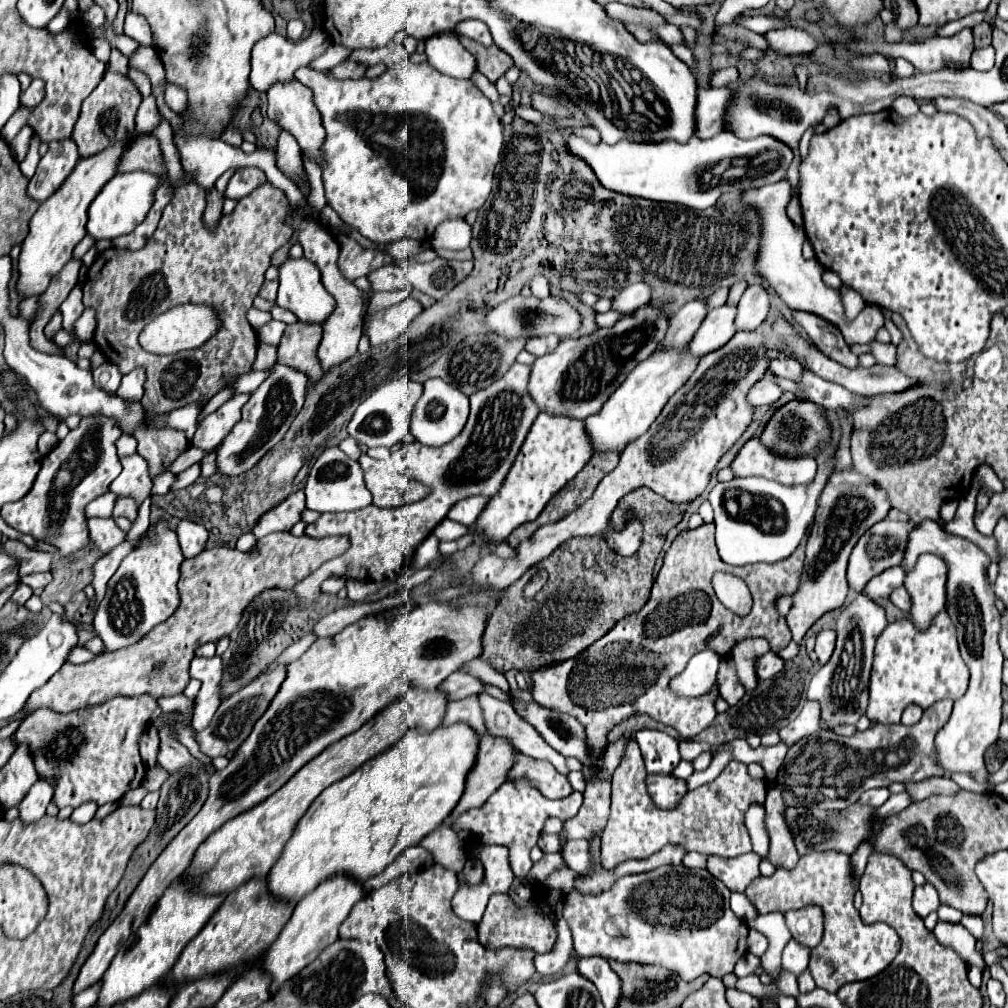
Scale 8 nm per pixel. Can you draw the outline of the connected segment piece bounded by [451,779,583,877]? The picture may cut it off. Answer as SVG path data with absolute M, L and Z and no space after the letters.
M525 779L519 781L505 781L489 799L483 807L477 809L469 809L463 815L459 815L459 819L455 819L455 823L451 825L453 829L469 829L473 837L477 837L477 841L481 843L499 843L509 847L509 861L513 865L513 873L517 877L527 877L529 869L531 869L531 859L529 859L529 851L531 847L537 843L539 833L543 829L543 823L547 817L559 817L561 821L567 821L571 817L577 815L577 809L583 803L583 793L573 791L571 795L559 799L559 801L551 801L547 799L539 789L535 789L533 785L529 785Z

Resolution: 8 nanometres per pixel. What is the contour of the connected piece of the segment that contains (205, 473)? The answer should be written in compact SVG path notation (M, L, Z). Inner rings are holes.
M211 451L209 455L205 455L205 457L201 459L201 477L207 479L207 477L211 477L213 473L217 473L217 453L215 453L215 451Z

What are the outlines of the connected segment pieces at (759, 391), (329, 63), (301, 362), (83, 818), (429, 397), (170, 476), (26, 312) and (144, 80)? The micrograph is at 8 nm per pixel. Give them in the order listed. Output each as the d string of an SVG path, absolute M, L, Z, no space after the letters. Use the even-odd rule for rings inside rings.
M761 379L761 381L757 381L757 383L749 389L747 401L749 401L751 405L755 405L755 407L757 407L757 405L771 405L771 403L775 403L775 401L781 397L781 393L783 393L783 389L777 387L775 381Z
M333 43L321 57L317 57L317 59L313 59L311 61L311 65L313 65L313 69L317 69L317 71L329 71L331 67L335 67L335 65L339 65L341 61L345 61L345 57L349 55L349 49L345 49L343 45L337 45L337 43Z
M291 323L279 343L277 361L289 367L295 367L307 373L309 385L320 381L324 375L319 359L317 359L317 345L321 341L323 327L319 323Z
M87 801L87 803L79 805L79 807L73 811L71 819L73 819L75 823L87 823L87 821L91 821L91 819L93 819L95 811L97 811L97 805L95 805L95 801L91 801L91 803Z
M429 379L423 383L423 387L425 391L413 409L411 433L415 435L417 441L431 447L439 447L457 437L465 427L465 421L469 417L469 397L443 379Z
M161 473L159 477L153 479L153 495L161 495L161 493L167 493L171 489L171 485L177 481L177 475L175 473Z
M31 297L31 299L25 299L19 303L19 317L23 319L31 319L31 315L35 313L37 309L37 297Z
M129 69L129 79L137 85L137 89L141 91L143 97L147 97L151 93L151 83L149 83L149 77L137 69Z

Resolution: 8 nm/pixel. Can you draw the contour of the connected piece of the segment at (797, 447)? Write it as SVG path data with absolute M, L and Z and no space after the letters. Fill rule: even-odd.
M793 399L787 405L773 411L763 433L759 435L759 441L781 457L789 457L789 459L813 457L815 459L819 453L823 453L829 447L831 433L833 431L831 431L831 425L823 407L815 405L813 401Z

